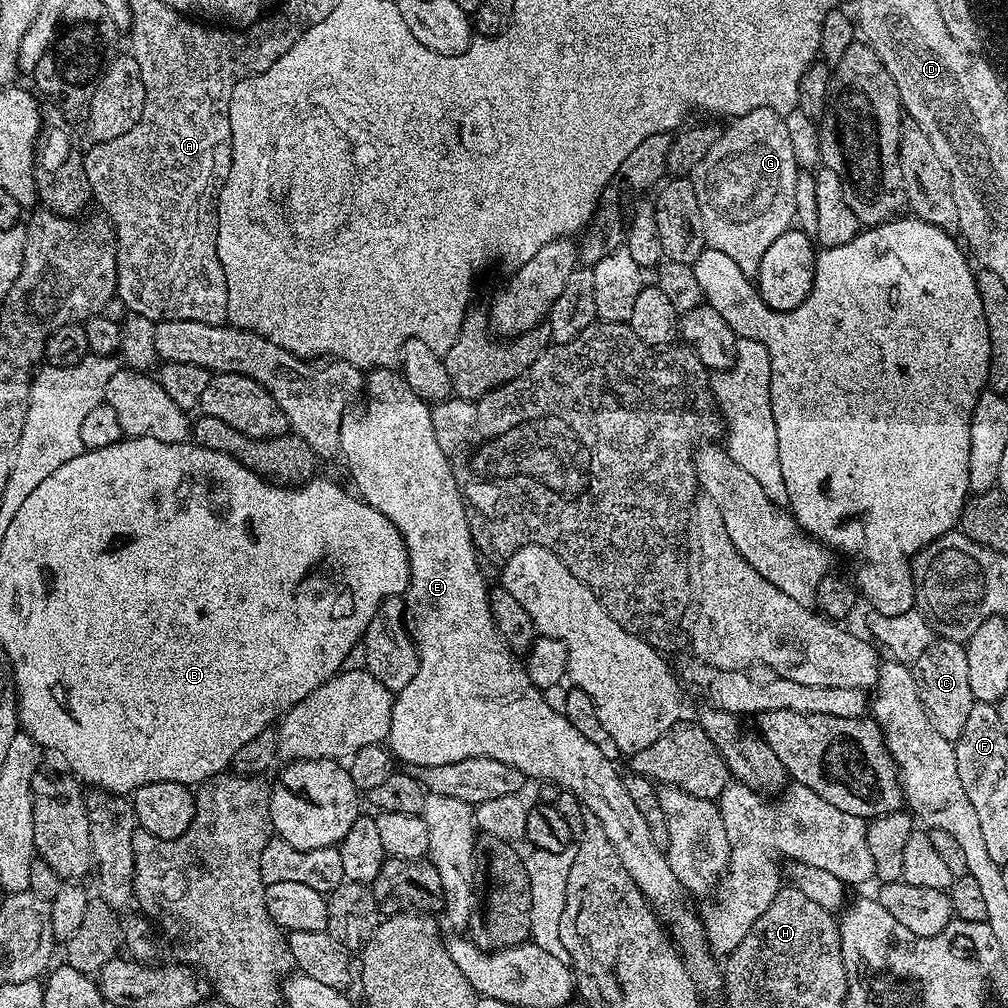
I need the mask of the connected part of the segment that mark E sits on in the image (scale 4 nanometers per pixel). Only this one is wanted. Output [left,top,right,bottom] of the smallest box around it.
[338,368,722,993]

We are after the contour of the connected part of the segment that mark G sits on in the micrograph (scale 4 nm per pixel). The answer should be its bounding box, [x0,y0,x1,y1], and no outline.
[690,108,800,278]

